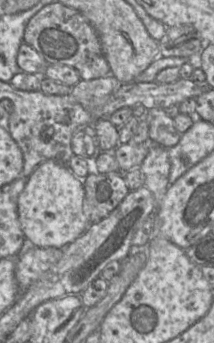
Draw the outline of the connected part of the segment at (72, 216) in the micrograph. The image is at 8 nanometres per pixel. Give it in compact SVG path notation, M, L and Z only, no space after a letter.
M54 160L39 164L27 177L26 185L18 197L18 217L25 236L25 248L63 249L80 237L90 224L83 211L84 197L83 179L76 177L68 165Z

